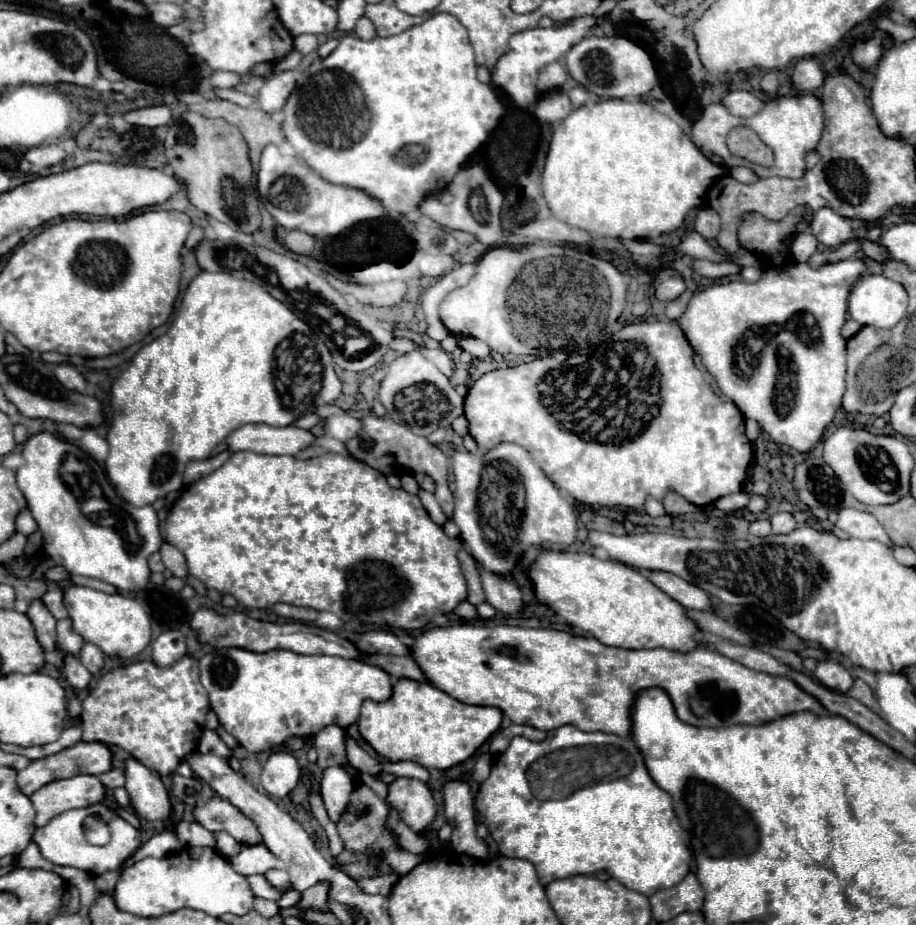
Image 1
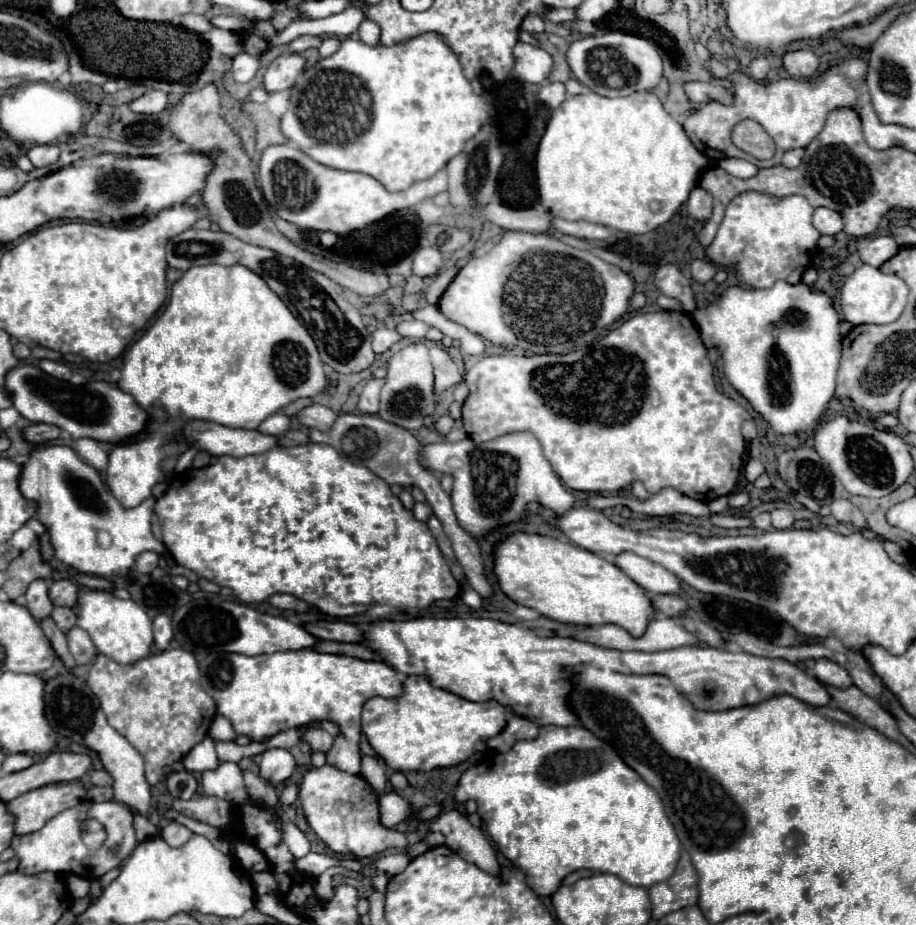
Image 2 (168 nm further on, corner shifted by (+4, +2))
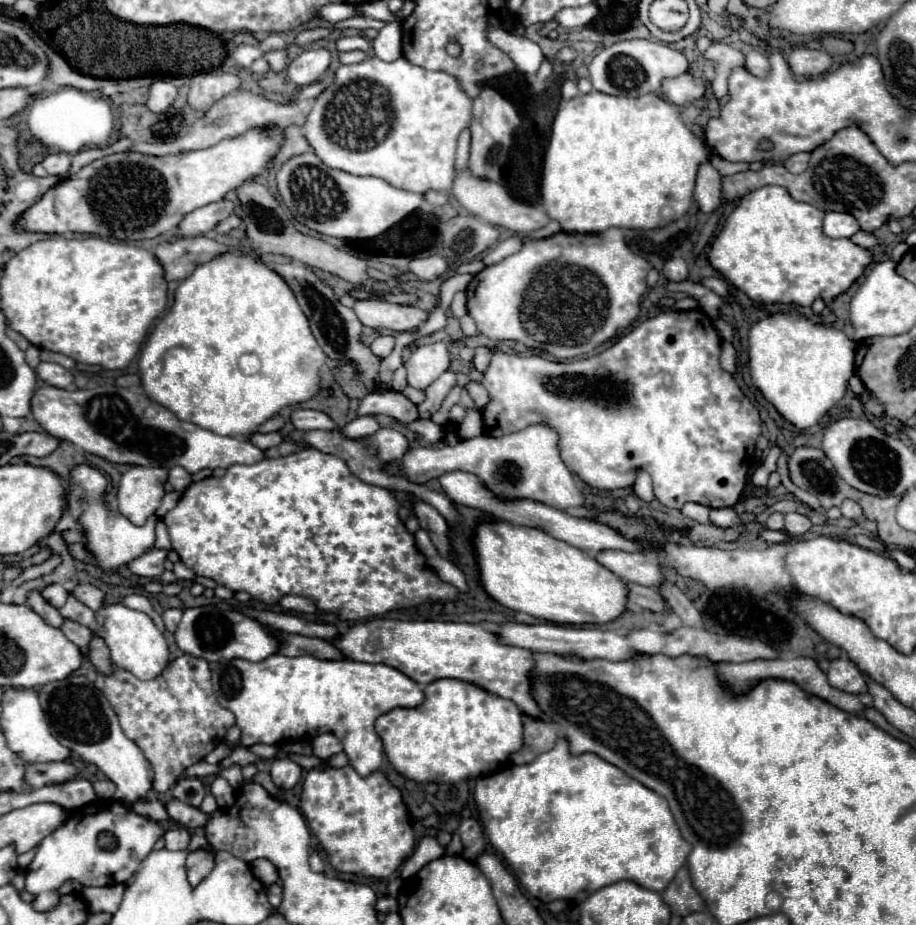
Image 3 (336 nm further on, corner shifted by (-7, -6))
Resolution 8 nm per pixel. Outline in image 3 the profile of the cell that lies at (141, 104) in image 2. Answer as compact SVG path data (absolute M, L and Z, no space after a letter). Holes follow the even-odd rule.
M154 78L154 82L150 84L150 98L148 98L146 106L152 112L162 114L172 106L176 94L178 94L178 88L174 84L170 84L170 78Z

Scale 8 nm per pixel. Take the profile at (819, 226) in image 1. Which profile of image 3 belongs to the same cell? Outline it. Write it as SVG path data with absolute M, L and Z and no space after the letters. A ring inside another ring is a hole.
M826 212L824 234L830 238L850 238L860 230L856 218L846 212Z

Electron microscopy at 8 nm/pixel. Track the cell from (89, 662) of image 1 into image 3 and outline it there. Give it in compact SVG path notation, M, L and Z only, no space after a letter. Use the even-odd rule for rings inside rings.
M66 618L64 624L60 626L60 630L66 634L68 640L72 640L82 650L82 654L88 654L88 642L92 638L92 630L90 628L86 628L86 626L82 626L82 624Z

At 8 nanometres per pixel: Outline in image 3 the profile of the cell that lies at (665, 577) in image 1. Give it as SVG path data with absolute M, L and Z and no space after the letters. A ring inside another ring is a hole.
M602 550L594 556L604 568L614 572L626 582L636 582L642 586L656 588L664 576L660 566L652 562L650 554L644 552L622 552L622 550Z

